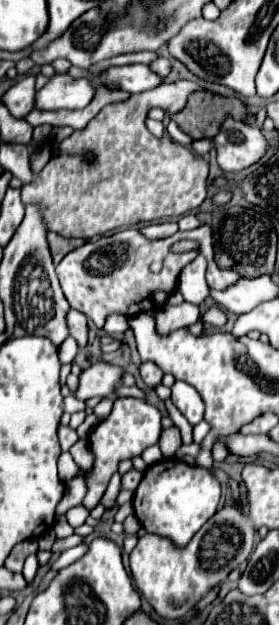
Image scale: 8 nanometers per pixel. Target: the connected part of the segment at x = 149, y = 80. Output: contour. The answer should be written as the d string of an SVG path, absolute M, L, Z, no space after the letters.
M144 64L108 68L102 74L102 78L106 82L116 82L120 86L120 90L126 90L130 94L140 94L140 92L146 92L146 90L154 90L154 88L158 88L164 82L164 78L154 74Z

